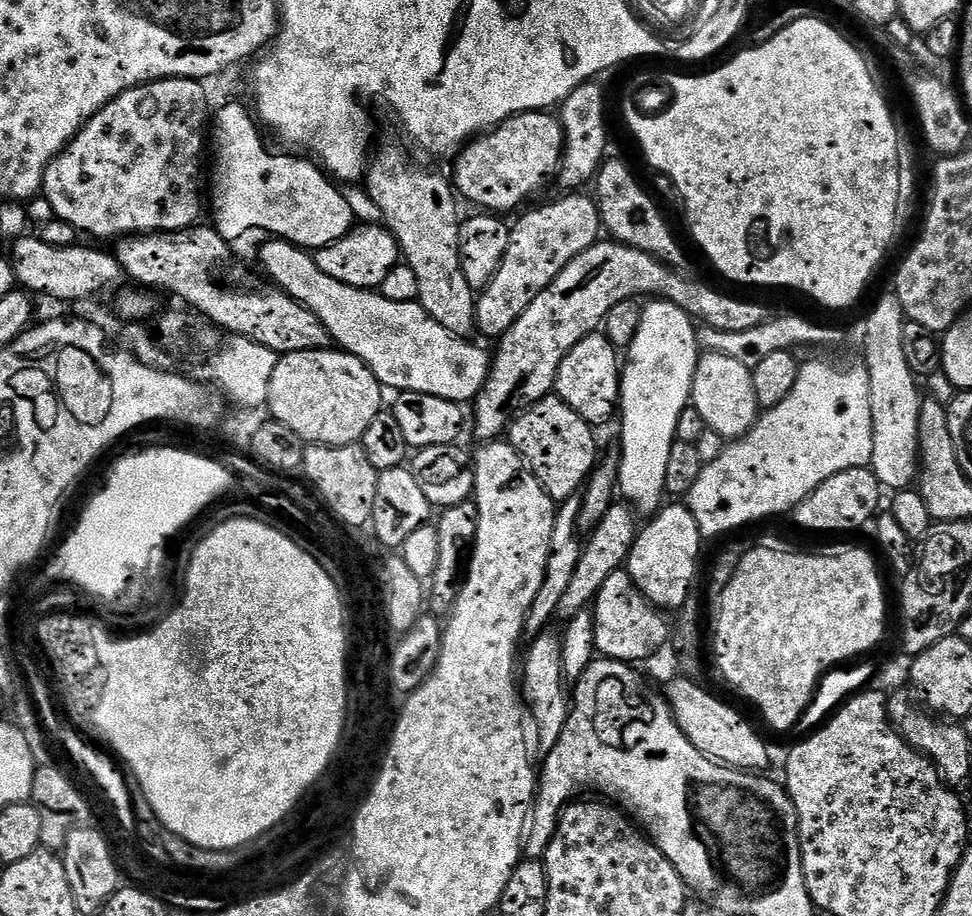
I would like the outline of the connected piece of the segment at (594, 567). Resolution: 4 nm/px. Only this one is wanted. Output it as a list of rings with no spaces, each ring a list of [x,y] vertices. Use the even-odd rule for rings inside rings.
[[[614,502],[610,510],[602,516],[602,522],[596,524],[591,529],[590,535],[584,540],[582,558],[578,558],[578,566],[574,570],[574,579],[570,581],[570,586],[562,593],[562,602],[558,602],[557,617],[561,621],[572,620],[576,614],[585,611],[596,599],[598,590],[602,590],[602,585],[610,574],[621,571],[628,563],[628,555],[636,541],[638,531],[637,513],[633,511],[627,503]]]

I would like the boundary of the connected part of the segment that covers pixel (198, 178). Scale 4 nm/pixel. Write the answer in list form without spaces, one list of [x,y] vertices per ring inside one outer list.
[[[151,80],[137,88],[126,90],[118,94],[98,114],[94,114],[80,129],[68,145],[50,162],[44,175],[42,189],[43,199],[48,199],[52,207],[51,215],[57,220],[65,220],[70,226],[76,228],[77,233],[88,236],[97,236],[100,240],[115,241],[122,236],[136,236],[140,232],[173,232],[183,228],[193,227],[201,219],[200,211],[206,208],[206,160],[204,164],[204,148],[206,152],[206,137],[210,132],[210,108],[208,112],[208,96],[204,93],[205,85],[199,80]]]

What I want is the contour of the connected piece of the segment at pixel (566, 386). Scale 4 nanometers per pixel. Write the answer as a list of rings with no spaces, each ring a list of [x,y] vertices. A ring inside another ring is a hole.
[[[599,331],[592,332],[562,362],[556,375],[555,395],[570,406],[570,410],[578,413],[587,424],[599,426],[608,419],[615,417],[620,402],[620,378],[622,375],[622,360],[618,349],[608,341],[608,337]]]

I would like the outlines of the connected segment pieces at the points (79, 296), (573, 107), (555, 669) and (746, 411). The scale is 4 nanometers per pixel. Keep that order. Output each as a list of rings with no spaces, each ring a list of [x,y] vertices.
[[[23,235],[11,245],[10,254],[19,287],[37,297],[40,295],[42,298],[58,299],[61,302],[88,300],[91,296],[102,295],[103,292],[111,293],[117,287],[115,284],[122,279],[120,263],[111,251],[83,248],[82,244],[77,242],[69,247],[59,248],[46,242],[39,235]]]
[[[596,82],[579,84],[566,99],[559,105],[558,119],[564,125],[564,158],[558,173],[558,181],[564,190],[580,190],[583,184],[591,185],[594,177],[606,159],[604,151],[608,148],[608,120],[604,117],[604,92]]]
[[[545,630],[539,632],[537,636],[531,637],[530,643],[527,645],[526,651],[522,656],[522,699],[526,705],[527,715],[530,717],[530,724],[536,727],[536,744],[534,740],[534,748],[540,751],[540,754],[546,754],[550,750],[554,750],[554,746],[558,742],[558,738],[562,738],[562,730],[568,721],[568,713],[570,711],[570,692],[564,689],[566,685],[566,677],[562,670],[562,640],[559,631]]]
[[[705,351],[696,363],[690,404],[702,414],[705,428],[722,434],[728,442],[745,436],[756,424],[761,411],[754,394],[752,369],[742,366],[742,362],[734,362],[734,358],[726,354],[709,351]]]

